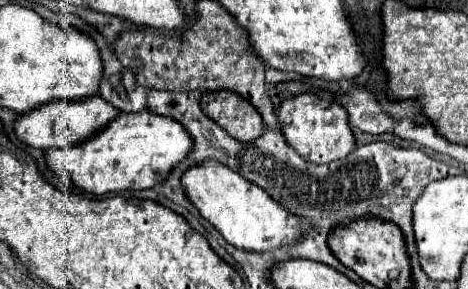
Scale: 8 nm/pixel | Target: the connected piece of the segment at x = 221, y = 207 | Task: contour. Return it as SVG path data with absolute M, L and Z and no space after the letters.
M205 159L201 165L187 169L181 175L181 187L187 199L199 209L201 217L205 217L225 237L225 241L237 249L265 253L301 239L305 229L309 229L309 221L287 213L257 185L215 159Z

